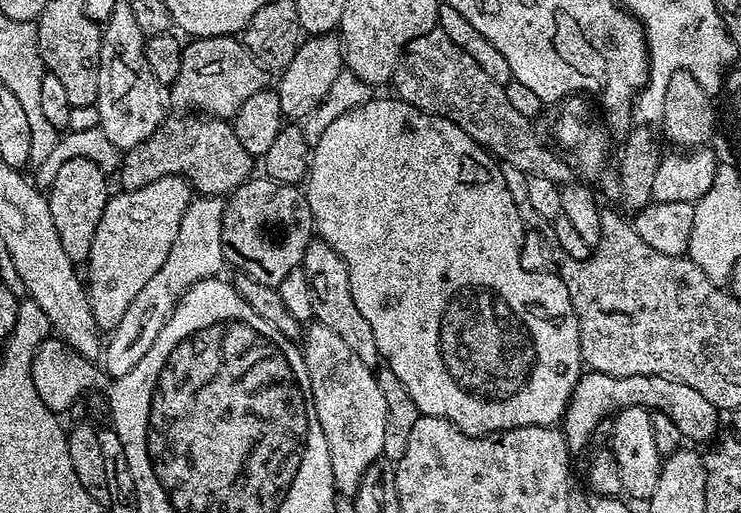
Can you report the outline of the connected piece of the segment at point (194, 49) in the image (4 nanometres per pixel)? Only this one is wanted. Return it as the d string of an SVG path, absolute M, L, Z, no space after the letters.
M235 35L192 38L184 44L182 70L178 70L178 78L170 85L170 100L180 110L195 109L213 118L232 118L246 98L269 87L267 75L264 65L255 60L243 39Z

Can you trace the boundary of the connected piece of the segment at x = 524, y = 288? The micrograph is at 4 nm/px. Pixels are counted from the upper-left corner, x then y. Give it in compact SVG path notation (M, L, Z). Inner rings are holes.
M373 98L367 100L362 106L351 108L349 112L342 114L342 118L334 118L334 122L330 122L330 126L326 126L326 130L322 130L322 134L315 137L314 147L310 152L310 171L306 177L306 195L312 211L312 222L319 239L329 244L346 262L350 274L350 294L354 294L354 302L357 304L358 310L362 310L362 318L366 318L366 322L370 322L370 330L374 330L374 342L384 340L384 344L378 344L378 350L380 352L396 352L396 356L392 356L391 362L386 366L391 372L398 374L398 378L402 378L402 386L406 386L406 390L410 390L410 398L414 398L414 406L418 406L421 416L446 418L451 424L458 426L463 432L471 436L487 436L493 432L505 432L518 426L555 425L563 417L564 411L567 410L568 400L571 398L575 384L579 382L582 375L578 318L572 313L570 294L566 290L563 280L555 271L531 272L530 269L524 268L523 262L520 261L520 247L524 244L526 225L524 219L518 214L518 206L514 206L514 198L510 194L510 190L506 190L504 169L498 163L497 158L447 117L423 112L399 98L391 99Z

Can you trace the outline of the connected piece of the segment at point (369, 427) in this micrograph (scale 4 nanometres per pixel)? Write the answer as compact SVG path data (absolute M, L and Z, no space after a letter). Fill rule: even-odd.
M314 322L305 329L302 351L310 374L315 413L330 450L331 472L339 495L355 497L366 470L383 457L386 436L386 398L379 389L375 371L362 362L340 334Z

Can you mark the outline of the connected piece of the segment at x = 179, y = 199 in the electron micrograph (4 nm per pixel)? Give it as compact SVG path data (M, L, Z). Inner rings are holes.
M182 176L158 178L158 182L150 182L141 188L120 190L117 196L116 193L109 195L86 261L88 301L94 322L101 330L118 326L138 290L166 262L178 238L179 223L193 199L194 189Z

